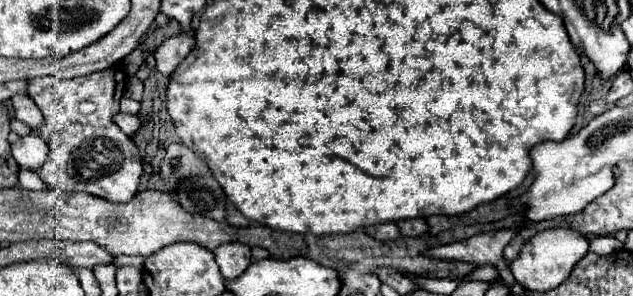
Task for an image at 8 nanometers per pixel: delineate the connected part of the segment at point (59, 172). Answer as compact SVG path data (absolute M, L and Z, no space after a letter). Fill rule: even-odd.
M119 66L73 80L51 76L29 80L27 94L45 116L41 136L51 146L45 166L39 170L49 190L87 192L111 202L129 202L137 194L143 174L141 154L133 140L113 122L113 116L119 112L123 82L125 72Z

